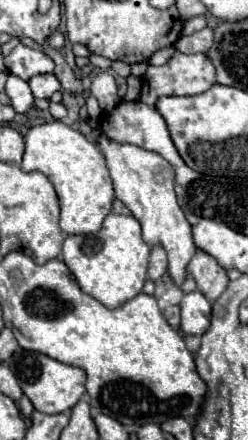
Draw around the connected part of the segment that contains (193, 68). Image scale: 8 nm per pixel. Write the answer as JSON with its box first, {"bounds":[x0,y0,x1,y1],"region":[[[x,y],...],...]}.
{"bounds":[140,51,216,105],"region":[[[176,51],[176,55],[162,67],[156,65],[148,65],[144,77],[142,77],[142,93],[140,93],[140,101],[146,105],[154,105],[154,101],[162,95],[198,95],[204,93],[206,89],[210,89],[216,83],[216,71],[212,61],[198,53],[198,55],[184,55],[180,51]]]}

